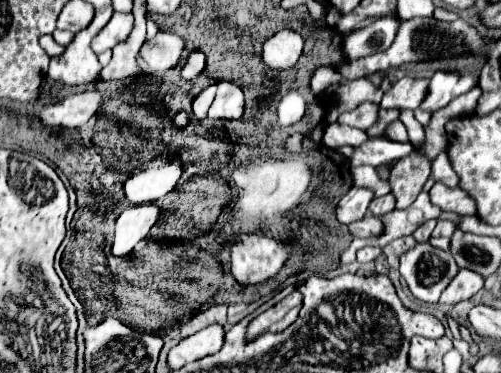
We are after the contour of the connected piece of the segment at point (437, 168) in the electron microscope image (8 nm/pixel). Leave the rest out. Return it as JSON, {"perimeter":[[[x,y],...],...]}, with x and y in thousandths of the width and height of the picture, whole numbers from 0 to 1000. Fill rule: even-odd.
{"perimeter":[[[878,408],[878,413],[862,429],[862,477],[866,477],[870,488],[890,493],[894,504],[910,504],[910,499],[914,499],[914,472],[910,472],[910,461],[902,456],[902,440],[894,434],[894,424],[890,424],[886,408]]]}

